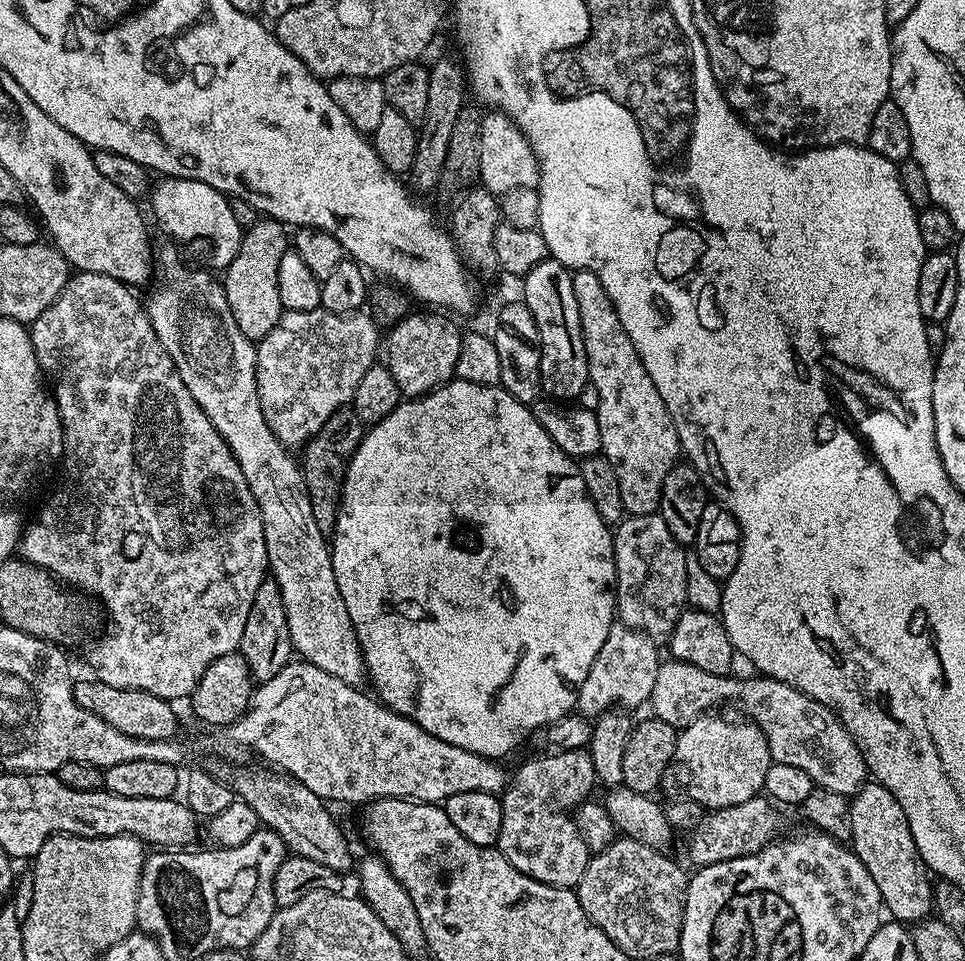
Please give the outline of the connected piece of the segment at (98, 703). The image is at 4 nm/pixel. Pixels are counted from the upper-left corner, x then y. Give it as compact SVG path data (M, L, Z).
M95 678L77 679L72 686L74 702L82 706L82 710L90 710L102 722L114 726L114 730L122 730L122 734L130 734L143 740L170 740L176 733L176 712L171 703L142 690L130 690L118 686L106 686L106 682Z

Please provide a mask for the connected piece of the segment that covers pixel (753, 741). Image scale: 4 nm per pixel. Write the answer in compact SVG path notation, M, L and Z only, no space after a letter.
M705 714L687 724L685 728L679 729L674 758L670 758L670 766L660 783L665 797L693 800L706 810L715 810L726 806L738 806L738 802L746 802L764 792L766 770L770 770L774 761L762 730L748 718L740 718L735 724L724 716L716 715L720 714Z

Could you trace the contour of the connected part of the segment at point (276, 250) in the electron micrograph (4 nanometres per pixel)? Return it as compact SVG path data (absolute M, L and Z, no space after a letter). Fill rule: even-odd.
M257 219L254 226L243 229L238 254L234 254L234 262L230 262L222 276L230 314L234 314L238 330L253 342L266 338L285 311L278 298L278 262L282 262L282 254L290 250L290 236L284 232L287 232L285 225L278 220Z

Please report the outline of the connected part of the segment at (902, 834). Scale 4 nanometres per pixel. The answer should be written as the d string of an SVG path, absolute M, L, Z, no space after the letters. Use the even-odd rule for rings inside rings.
M875 782L865 783L864 787L850 800L850 847L856 856L870 870L870 878L878 885L883 907L893 921L912 926L921 920L929 919L933 911L933 877L914 846L914 834L910 834L910 822L898 806L898 798L890 790Z

